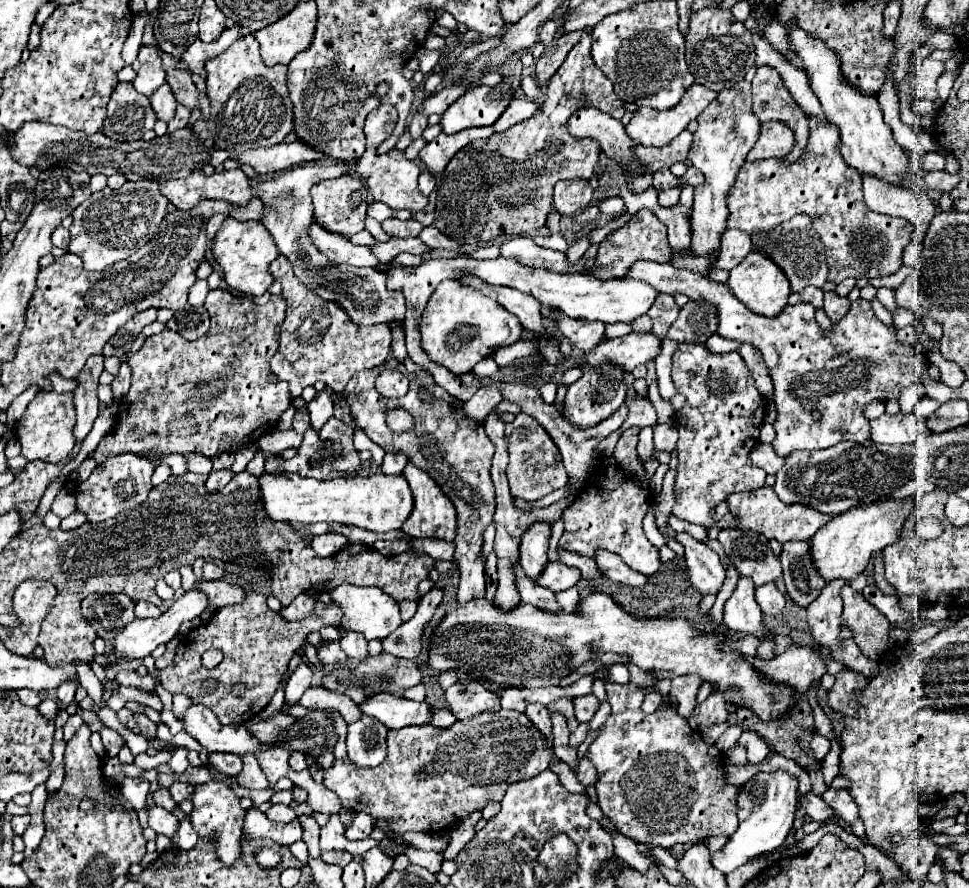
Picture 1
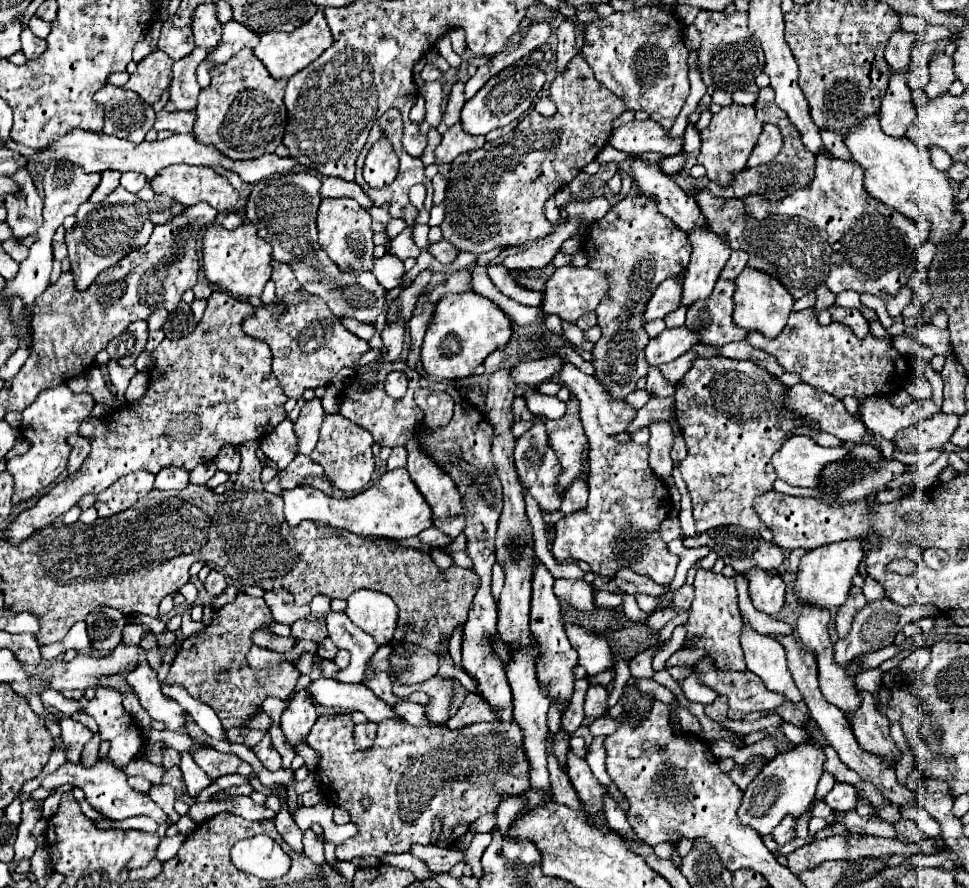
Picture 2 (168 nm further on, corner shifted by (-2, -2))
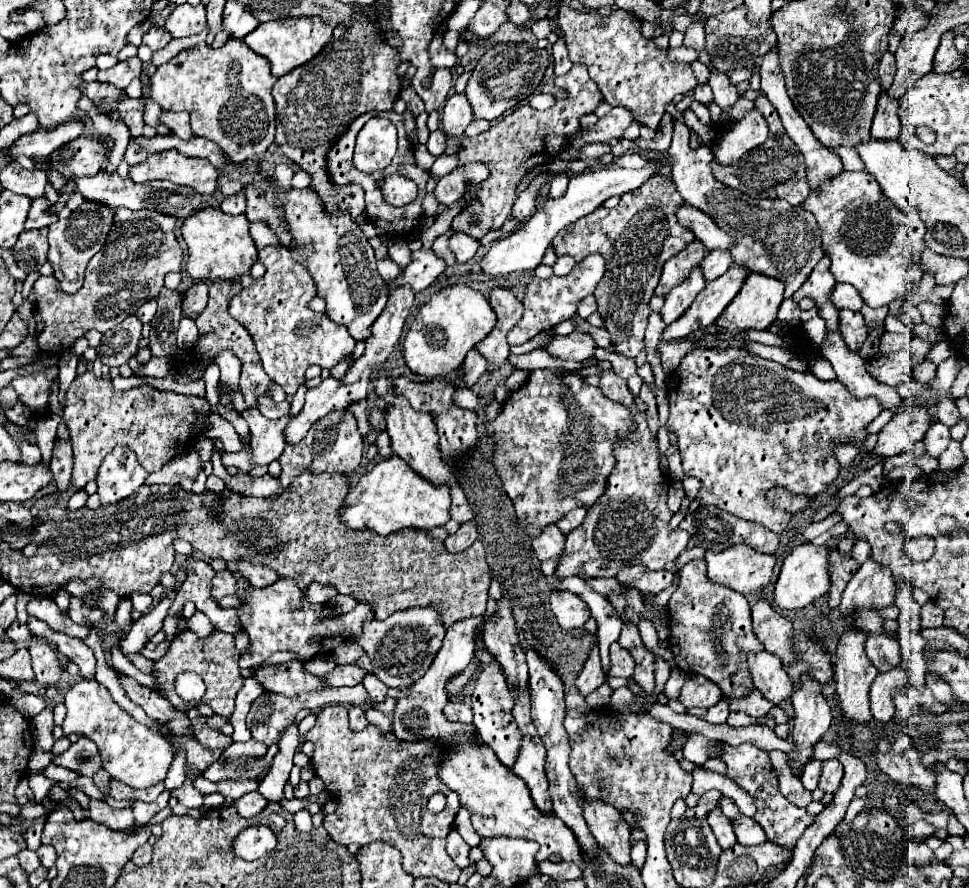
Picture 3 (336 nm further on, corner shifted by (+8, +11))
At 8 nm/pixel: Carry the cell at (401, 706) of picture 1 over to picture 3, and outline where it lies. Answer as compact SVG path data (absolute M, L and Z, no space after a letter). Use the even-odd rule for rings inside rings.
M298 660L284 662L276 670L274 666L262 666L254 676L264 686L264 690L284 696L296 696L302 692L326 688L326 682L314 674L308 674Z

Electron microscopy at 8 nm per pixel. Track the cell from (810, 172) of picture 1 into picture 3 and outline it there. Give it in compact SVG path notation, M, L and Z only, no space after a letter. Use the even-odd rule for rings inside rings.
M842 170L838 176L824 180L820 190L812 190L802 208L810 210L818 220L822 250L832 262L830 272L836 282L856 286L868 306L884 306L916 290L922 278L920 254L926 248L926 226L920 216L898 210L898 206L882 194L872 174L864 170Z

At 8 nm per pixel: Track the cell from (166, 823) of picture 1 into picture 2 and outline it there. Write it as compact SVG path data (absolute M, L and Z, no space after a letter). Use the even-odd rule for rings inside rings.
M66 761L54 773L50 773L48 777L44 777L42 787L44 789L56 789L56 787L66 785L66 783L70 783L72 787L80 787L84 791L84 795L86 795L86 801L96 811L100 811L104 817L108 817L108 819L126 819L126 817L146 815L146 817L152 817L156 823L166 823L168 821L166 813L146 793L140 793L140 791L128 787L126 773L120 771L120 769L116 769L112 763L98 761L96 765L86 767L82 761L80 763Z

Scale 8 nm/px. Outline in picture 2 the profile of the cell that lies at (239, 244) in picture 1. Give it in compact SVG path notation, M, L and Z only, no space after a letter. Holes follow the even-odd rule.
M244 223L234 231L224 229L222 225L212 225L202 237L202 269L206 279L236 297L262 295L264 285L270 281L270 259L272 247L256 235L252 223Z

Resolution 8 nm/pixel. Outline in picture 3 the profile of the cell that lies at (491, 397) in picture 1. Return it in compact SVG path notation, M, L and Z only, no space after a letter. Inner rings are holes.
M572 332L568 336L554 336L548 346L546 346L546 352L552 356L552 358L560 358L560 360L588 360L592 354L594 354L594 340L586 338L586 334L578 334L578 332Z

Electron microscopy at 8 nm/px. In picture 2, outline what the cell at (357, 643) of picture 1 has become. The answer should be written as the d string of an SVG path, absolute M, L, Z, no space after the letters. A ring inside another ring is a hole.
M370 673L366 677L366 681L368 681L368 687L372 689L372 693L376 697L384 699L390 705L396 705L398 703L398 697L392 693L392 681L390 681L390 675L388 673L378 673L378 675Z

